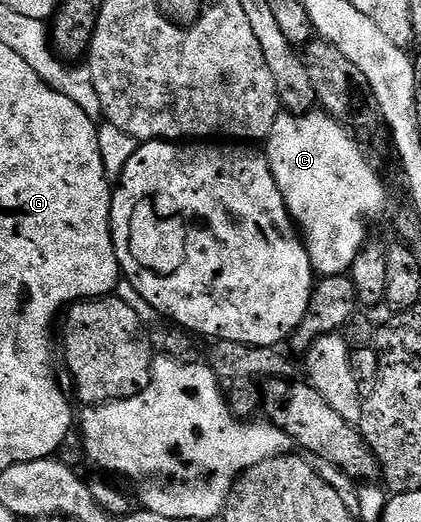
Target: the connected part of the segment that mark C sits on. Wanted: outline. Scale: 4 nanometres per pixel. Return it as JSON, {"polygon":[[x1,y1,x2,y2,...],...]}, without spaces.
{"polygon":[[282,112,278,114,267,139,267,157,275,184,279,184,279,192,283,192,289,216,305,243,313,273,321,278,352,271,359,252,370,237,369,222,375,221,385,210,385,186,376,168,365,159,356,140,349,127,342,126,332,115,324,112,310,112,300,116]]}

